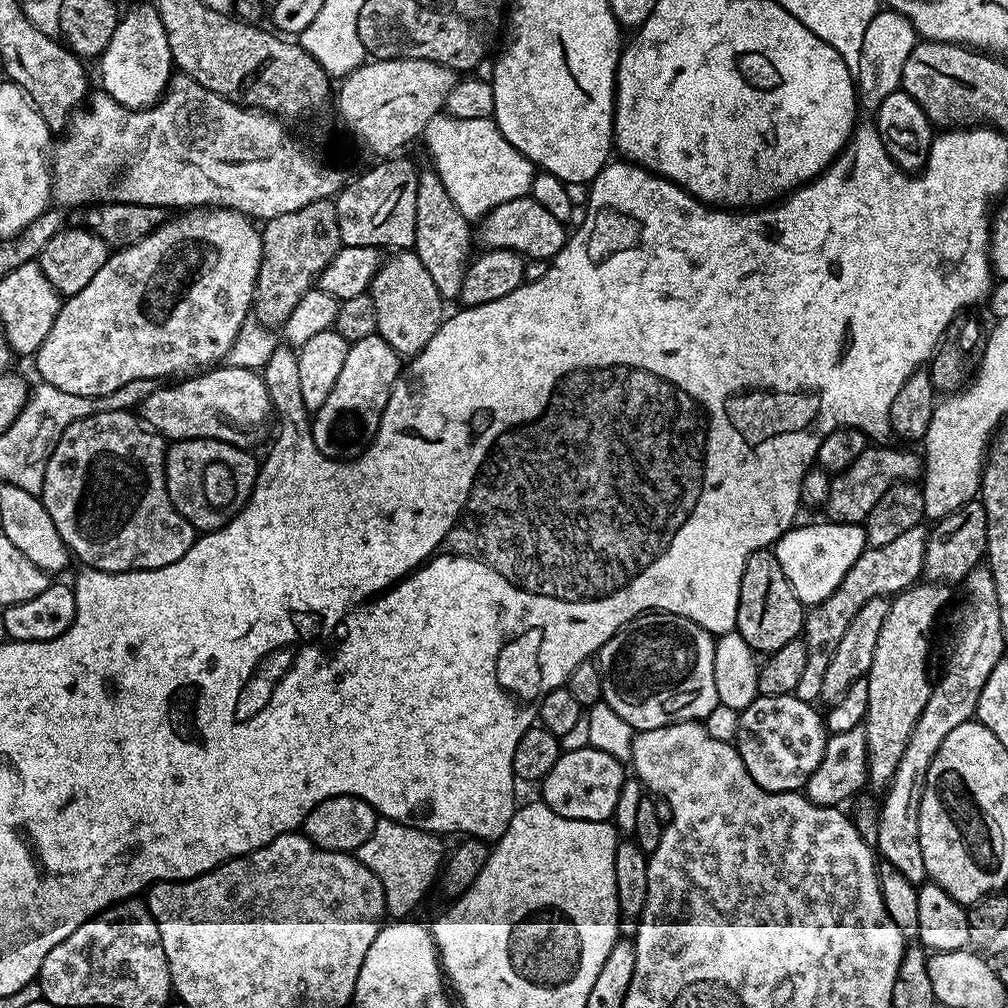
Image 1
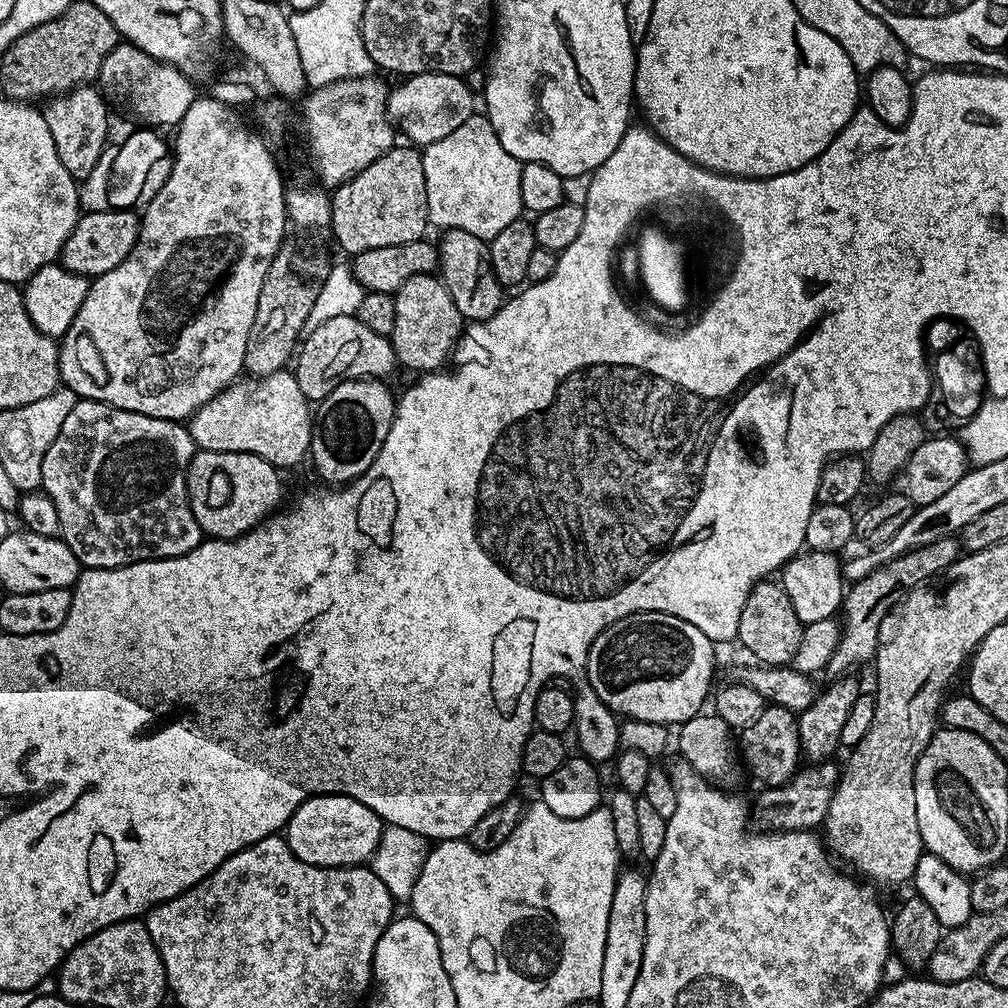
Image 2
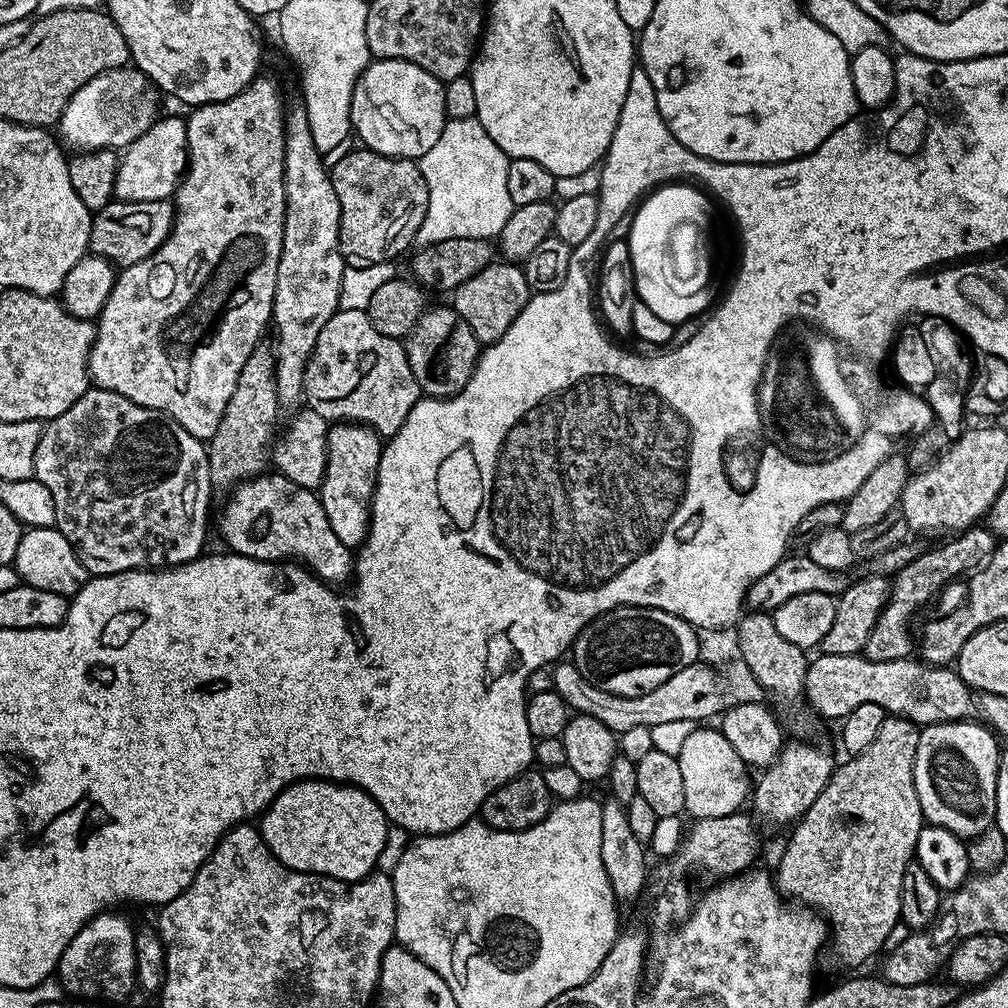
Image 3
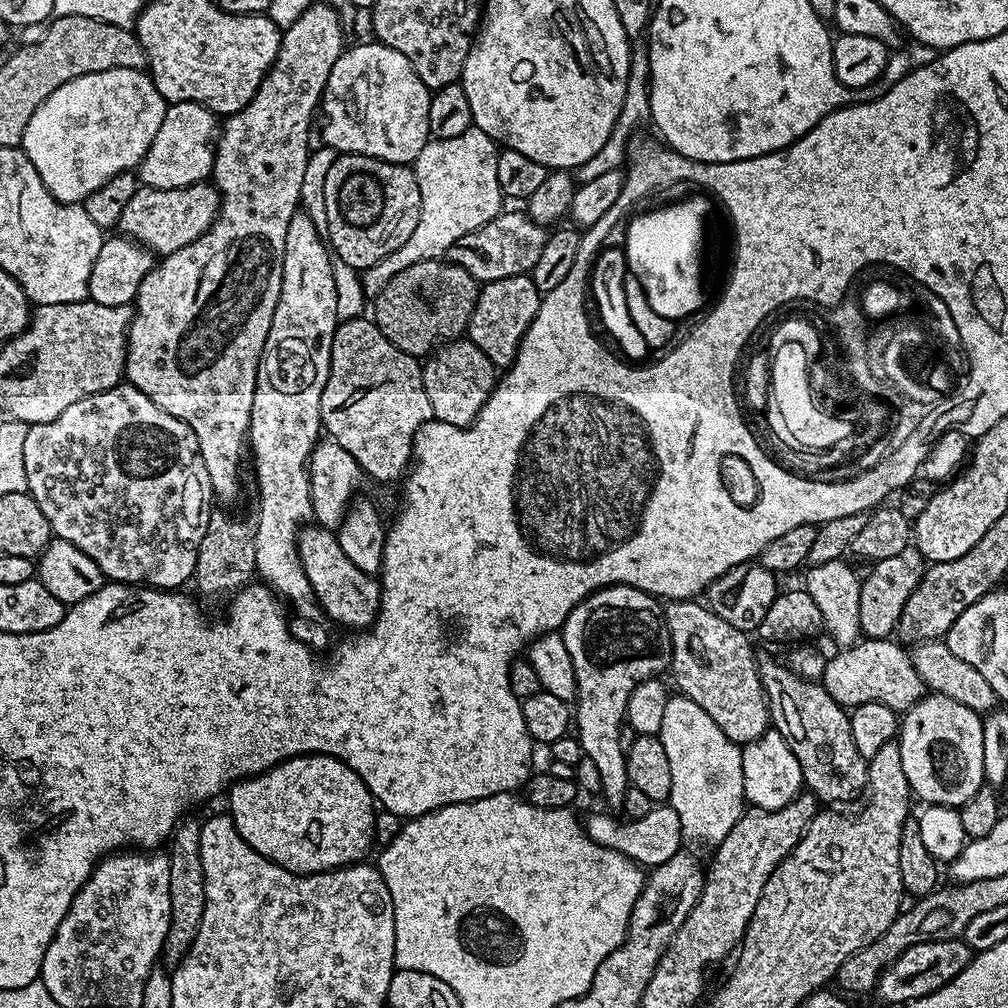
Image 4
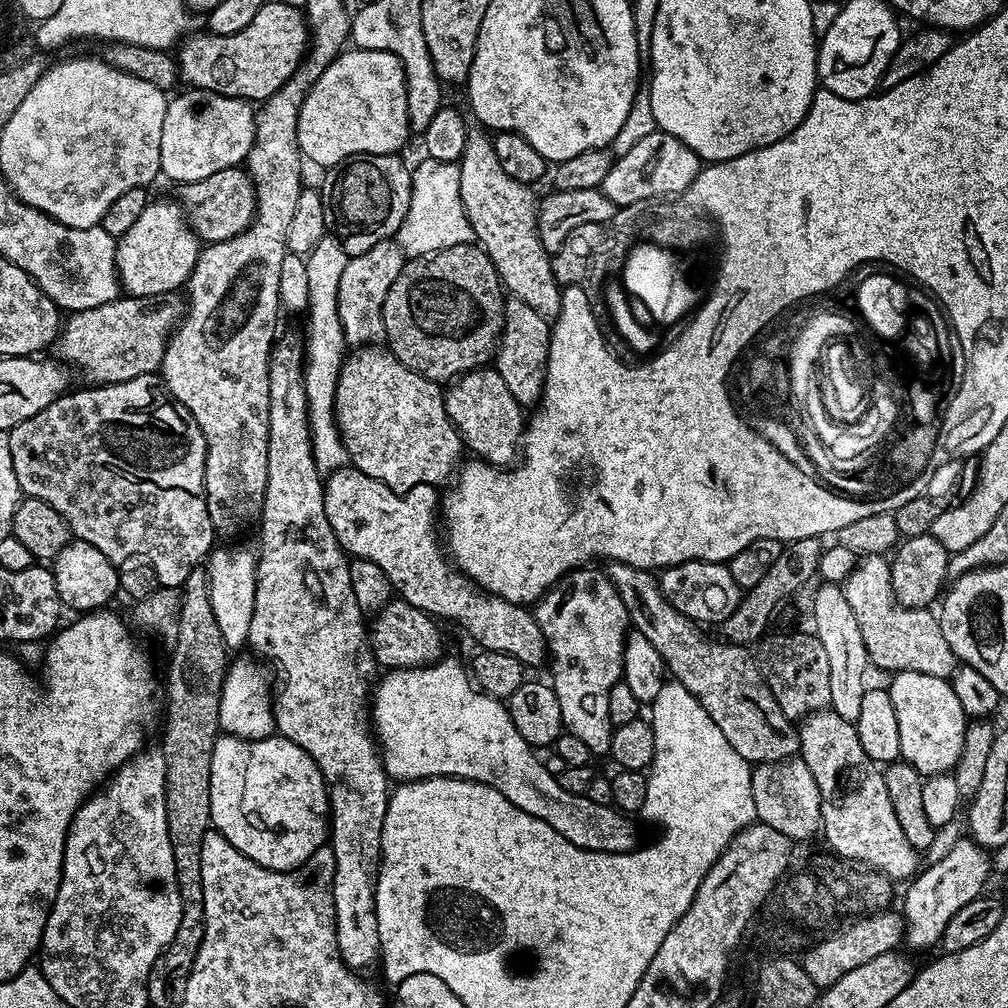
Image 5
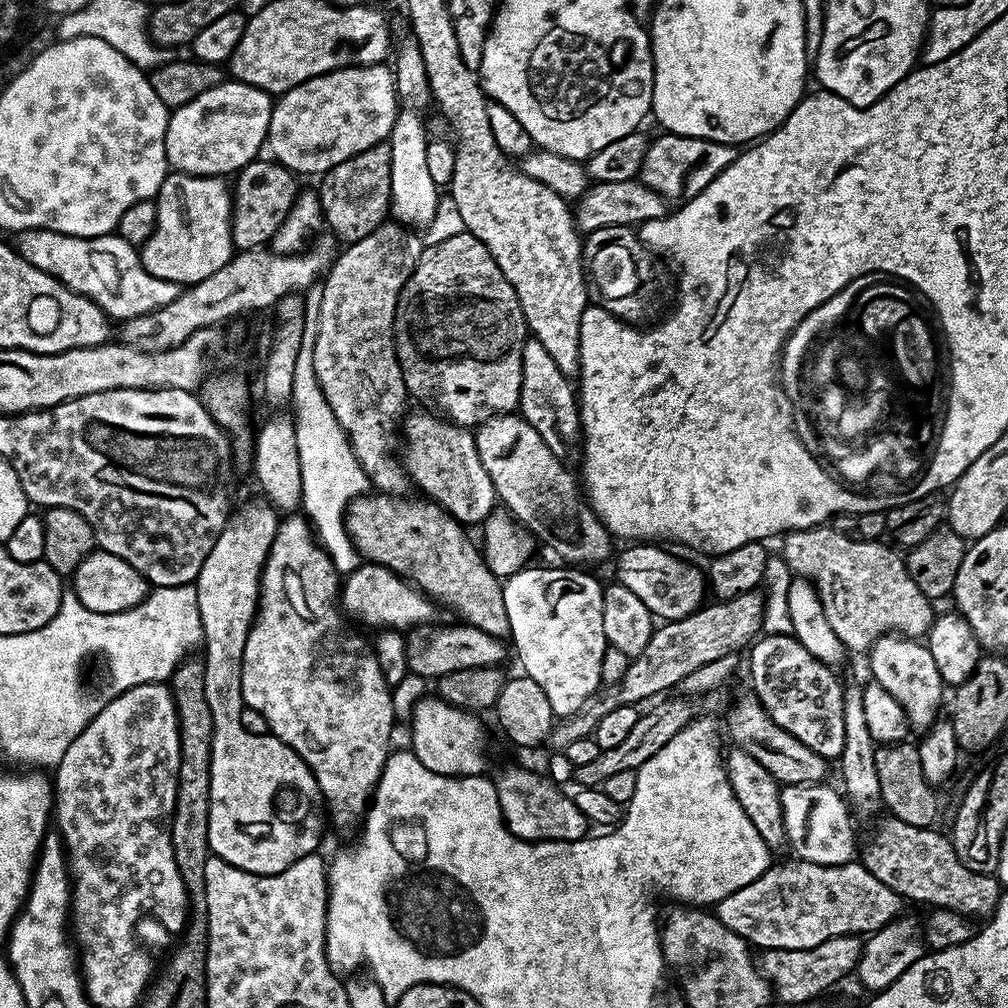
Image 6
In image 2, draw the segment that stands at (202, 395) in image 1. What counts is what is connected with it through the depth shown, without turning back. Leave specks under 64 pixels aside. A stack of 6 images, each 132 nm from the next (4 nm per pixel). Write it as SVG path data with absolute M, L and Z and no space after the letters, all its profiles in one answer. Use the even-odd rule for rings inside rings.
M281 370L270 376L237 379L197 410L186 427L197 449L254 454L287 470L303 460L305 463L312 447L313 419L313 409L298 386L295 371Z

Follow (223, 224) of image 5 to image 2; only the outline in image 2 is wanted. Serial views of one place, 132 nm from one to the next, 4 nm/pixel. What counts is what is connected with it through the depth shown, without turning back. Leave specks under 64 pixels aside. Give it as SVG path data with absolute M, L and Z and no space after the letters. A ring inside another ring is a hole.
M108 208L104 212L84 212L77 220L70 238L62 246L58 263L67 272L95 278L114 270L134 250L142 220L135 211L123 208Z

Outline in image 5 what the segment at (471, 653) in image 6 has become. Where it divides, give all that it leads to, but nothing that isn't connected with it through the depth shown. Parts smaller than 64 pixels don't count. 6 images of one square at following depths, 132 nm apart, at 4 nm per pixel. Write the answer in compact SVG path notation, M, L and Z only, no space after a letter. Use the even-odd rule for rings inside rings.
M394 598L382 611L375 613L370 620L370 643L372 652L376 656L377 665L381 669L391 670L394 668L422 668L425 664L435 664L445 655L444 636L440 633L439 626L441 627L427 612L410 606L402 599Z

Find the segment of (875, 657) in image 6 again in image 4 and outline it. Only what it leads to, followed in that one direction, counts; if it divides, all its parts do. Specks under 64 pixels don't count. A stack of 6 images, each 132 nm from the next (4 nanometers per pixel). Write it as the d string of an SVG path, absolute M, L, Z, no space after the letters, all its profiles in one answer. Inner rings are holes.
M935 694L925 695L923 700L903 713L898 724L898 743L902 754L902 770L906 770L906 782L917 797L924 799L925 805L941 804L947 808L959 809L980 788L985 787L984 767L982 766L982 730L984 722L981 713L970 710L970 706L962 706L962 702L954 702L954 698L946 698Z

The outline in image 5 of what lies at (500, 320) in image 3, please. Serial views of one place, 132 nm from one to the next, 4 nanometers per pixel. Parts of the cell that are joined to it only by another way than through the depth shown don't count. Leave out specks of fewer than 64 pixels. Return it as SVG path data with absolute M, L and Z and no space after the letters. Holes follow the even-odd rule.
M512 298L504 306L504 329L496 346L494 367L502 374L502 382L510 386L510 394L521 406L535 405L544 395L544 375L548 365L548 351L552 329L549 321L526 302Z

